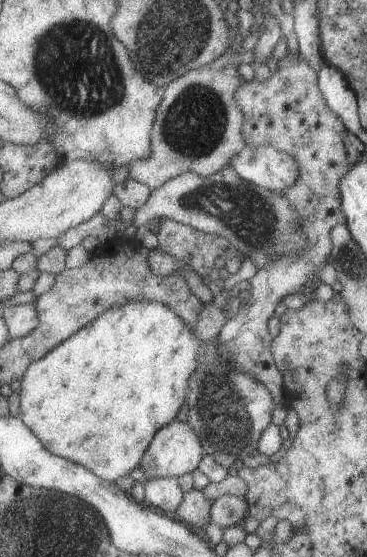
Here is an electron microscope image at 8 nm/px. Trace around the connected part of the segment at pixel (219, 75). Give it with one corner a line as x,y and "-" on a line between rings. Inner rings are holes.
231,65
215,71
208,66
186,72
174,80
165,93
153,129
153,155
126,165
128,180
136,180
148,185
150,189
161,188
167,181
186,172
194,172
202,177
221,172
247,146
244,135
245,113
238,105
236,93
244,84
238,69

